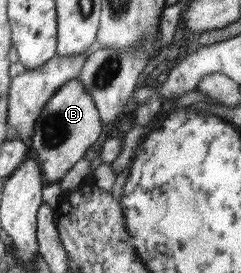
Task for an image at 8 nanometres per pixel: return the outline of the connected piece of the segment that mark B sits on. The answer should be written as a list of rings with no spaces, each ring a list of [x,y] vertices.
[[[79,77],[67,81],[52,95],[35,121],[33,134],[28,144],[31,154],[39,165],[39,170],[47,184],[60,179],[76,165],[101,135],[102,125],[97,109],[79,83]]]

